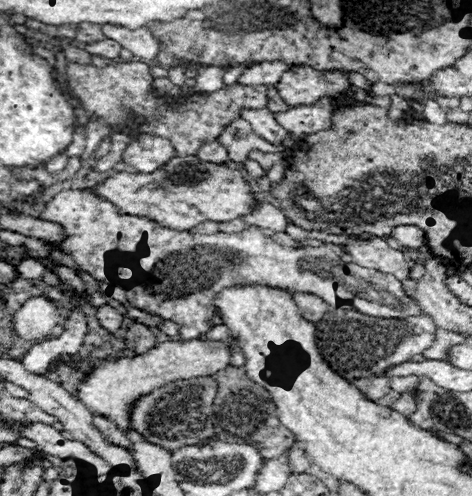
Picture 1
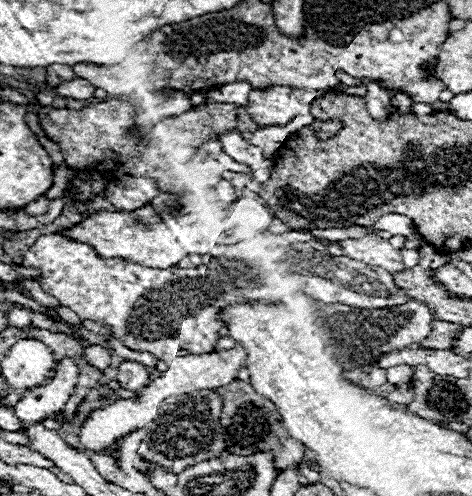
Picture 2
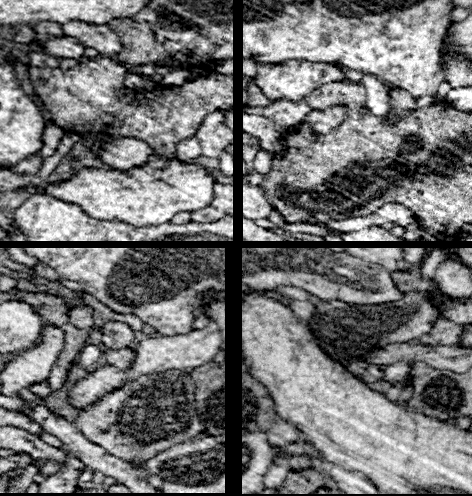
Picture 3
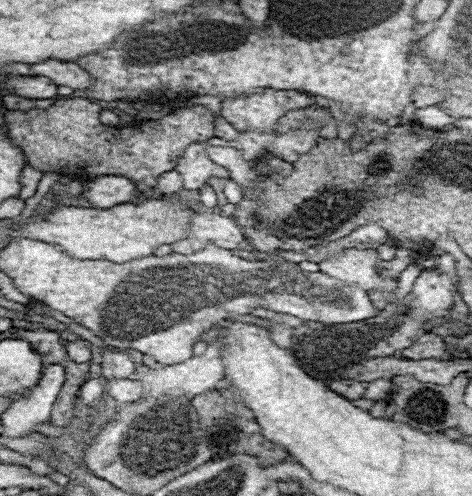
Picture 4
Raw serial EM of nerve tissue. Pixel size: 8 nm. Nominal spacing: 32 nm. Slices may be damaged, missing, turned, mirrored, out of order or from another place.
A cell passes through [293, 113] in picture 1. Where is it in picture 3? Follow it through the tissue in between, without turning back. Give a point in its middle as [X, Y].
[285, 114]

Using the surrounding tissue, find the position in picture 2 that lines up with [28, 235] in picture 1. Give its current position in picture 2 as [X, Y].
[14, 280]

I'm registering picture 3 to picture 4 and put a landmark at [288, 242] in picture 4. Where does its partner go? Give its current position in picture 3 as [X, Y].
[315, 216]

